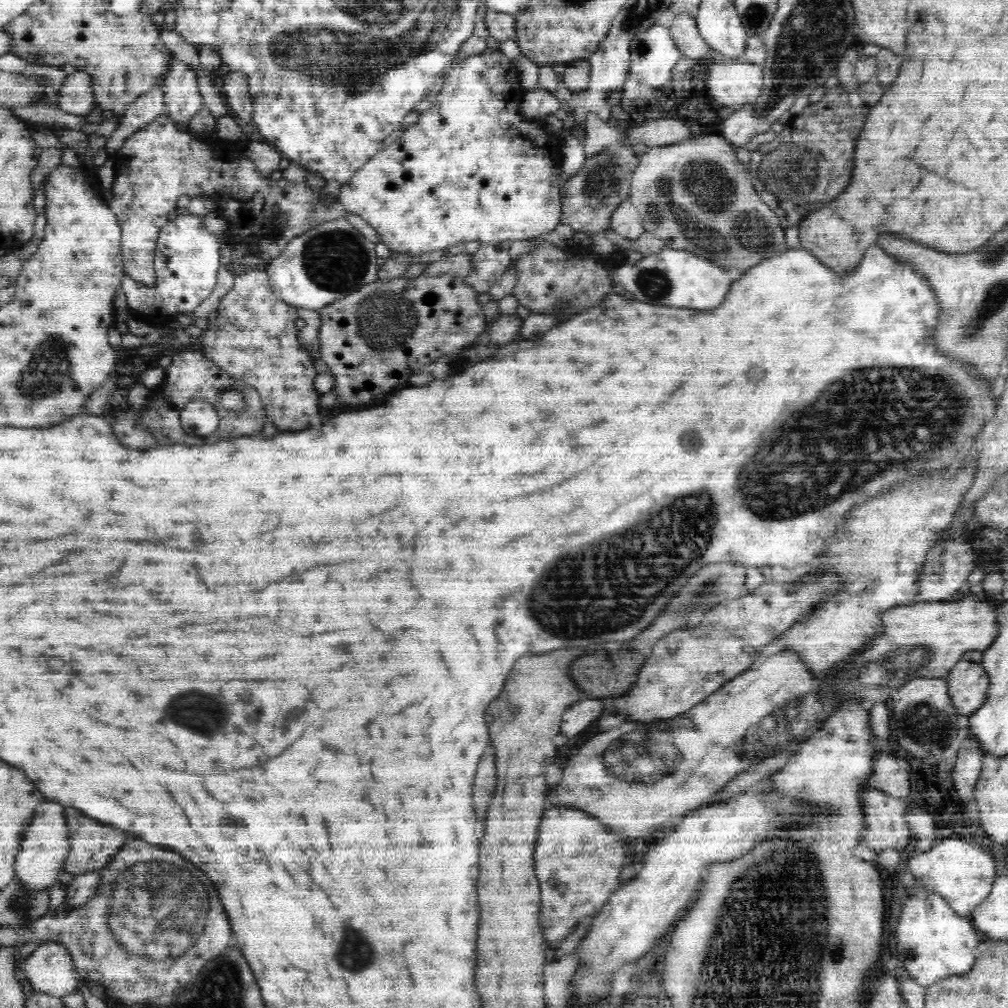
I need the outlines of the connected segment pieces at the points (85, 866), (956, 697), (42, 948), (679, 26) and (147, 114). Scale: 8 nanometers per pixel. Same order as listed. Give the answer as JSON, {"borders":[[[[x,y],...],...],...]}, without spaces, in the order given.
{"borders":[[[[66,808],[66,814],[71,849],[62,871],[76,877],[103,869],[124,844],[126,834],[100,826],[98,822],[82,816],[74,808]]],[[[959,660],[950,670],[948,694],[958,714],[970,716],[988,696],[988,674],[981,663]]],[[[58,942],[42,943],[22,961],[20,968],[33,990],[48,996],[72,994],[79,981],[74,959],[67,947]]],[[[688,13],[674,16],[669,29],[684,57],[692,60],[701,59],[711,49],[698,30],[696,19]]],[[[162,85],[143,94],[142,97],[138,98],[138,101],[132,102],[132,105],[128,105],[127,110],[122,115],[119,127],[106,140],[106,152],[115,157],[120,147],[132,134],[156,121],[156,118],[161,115],[166,115],[164,86]]]]}

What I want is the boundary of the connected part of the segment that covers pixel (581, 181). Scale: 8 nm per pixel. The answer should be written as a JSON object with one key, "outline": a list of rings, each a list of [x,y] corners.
{"outline":[[[620,135],[618,141],[587,157],[583,168],[564,182],[560,224],[569,224],[574,232],[584,232],[590,237],[609,228],[612,213],[630,196],[632,174],[638,166],[638,157],[632,150],[634,145],[627,144],[626,137]]]}

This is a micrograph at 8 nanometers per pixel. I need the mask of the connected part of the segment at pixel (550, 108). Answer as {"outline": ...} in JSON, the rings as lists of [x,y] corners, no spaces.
{"outline":[[[538,85],[525,91],[524,104],[520,104],[520,115],[538,121],[551,115],[559,114],[561,103],[549,90]]]}

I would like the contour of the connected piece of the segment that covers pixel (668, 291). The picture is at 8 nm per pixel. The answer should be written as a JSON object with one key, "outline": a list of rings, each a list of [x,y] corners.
{"outline":[[[664,247],[657,253],[640,259],[634,265],[626,263],[611,270],[611,277],[622,284],[634,300],[656,304],[656,306],[680,306],[680,308],[696,308],[708,310],[716,308],[734,280],[742,276],[742,271],[728,270],[711,259],[702,258],[686,250],[674,250]]]}

